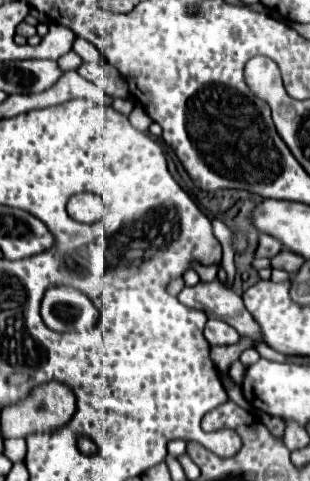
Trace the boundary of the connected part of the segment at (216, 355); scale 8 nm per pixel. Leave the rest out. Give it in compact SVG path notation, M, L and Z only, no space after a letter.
M242 338L242 342L236 346L212 346L210 360L216 364L216 368L220 372L226 372L230 368L230 364L240 356L240 352L250 348L250 346L252 346L252 342L248 338Z

